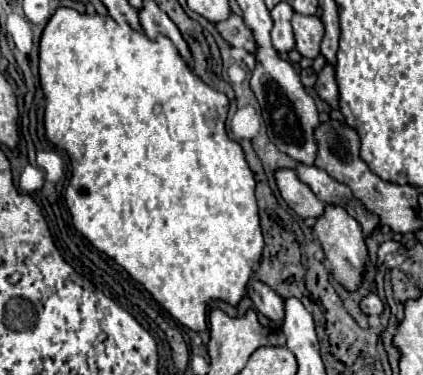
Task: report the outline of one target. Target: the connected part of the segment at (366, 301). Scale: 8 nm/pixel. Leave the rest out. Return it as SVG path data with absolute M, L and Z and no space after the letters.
M369 294L367 298L363 298L363 300L361 300L361 310L363 310L365 314L379 316L385 308L383 308L383 302L379 300L379 296L377 296L377 294Z

